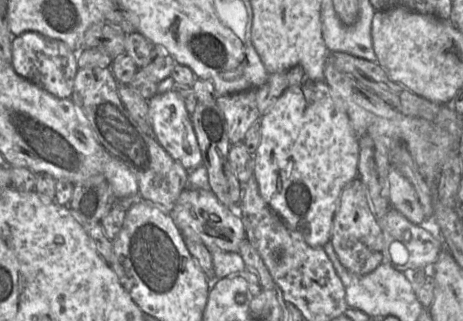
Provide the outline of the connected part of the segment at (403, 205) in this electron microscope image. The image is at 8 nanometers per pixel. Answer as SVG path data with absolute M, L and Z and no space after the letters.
M394 167L389 168L388 183L391 207L411 223L421 225L426 216L412 184Z

